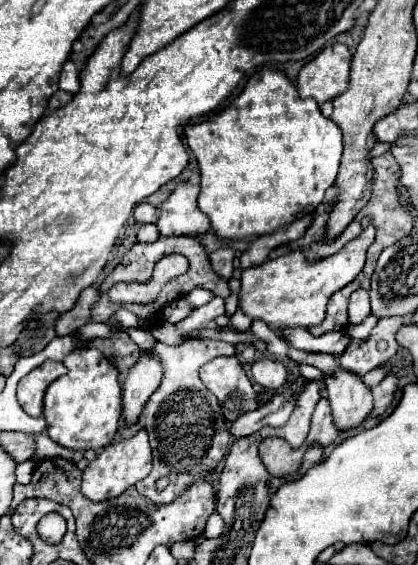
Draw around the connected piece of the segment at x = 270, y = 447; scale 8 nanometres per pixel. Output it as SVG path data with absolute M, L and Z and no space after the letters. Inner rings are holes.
M267 437L259 445L259 455L271 475L285 477L285 475L295 473L301 467L305 449L307 449L305 445L301 445L299 449L291 449L283 439Z

